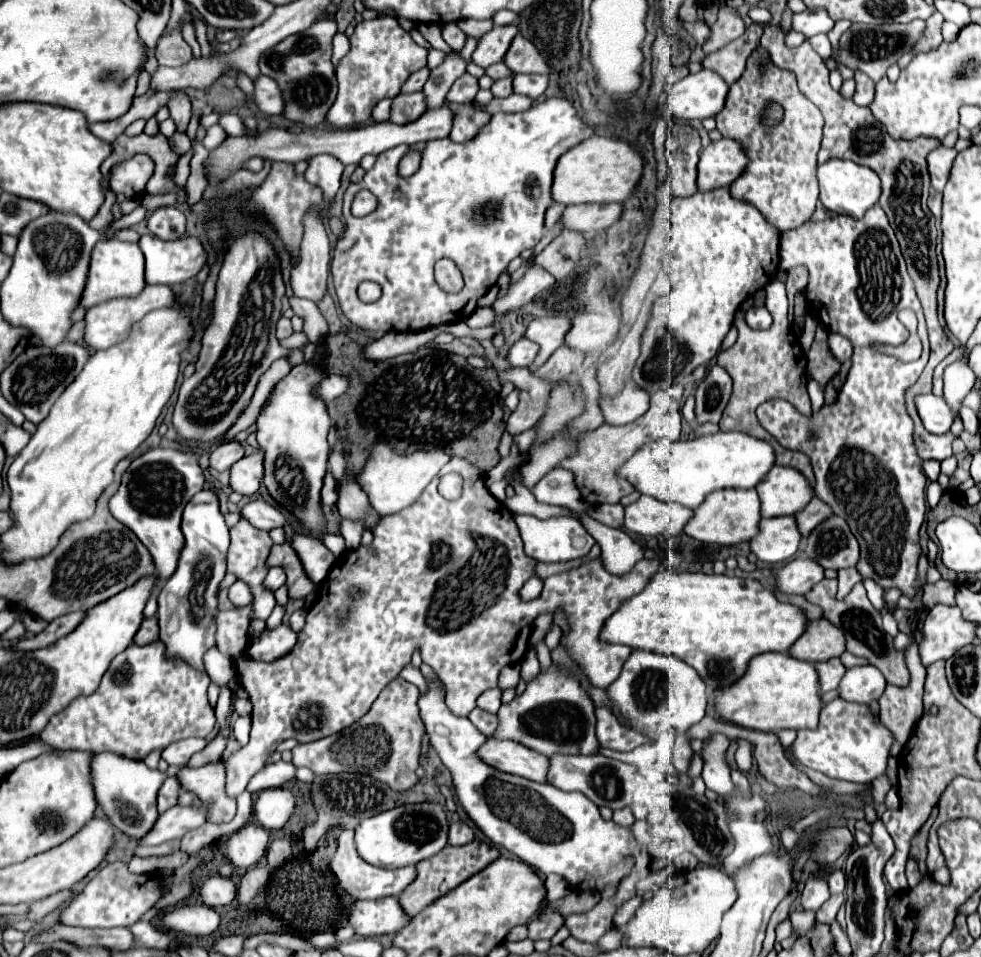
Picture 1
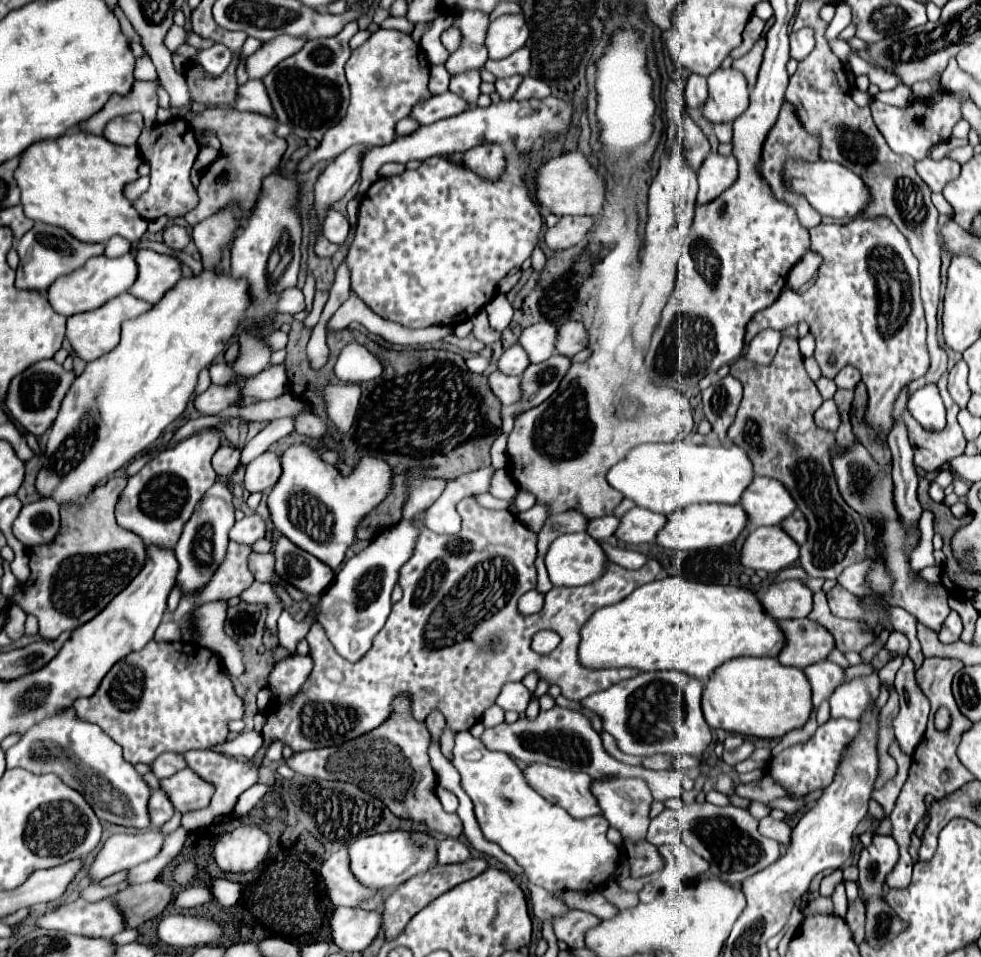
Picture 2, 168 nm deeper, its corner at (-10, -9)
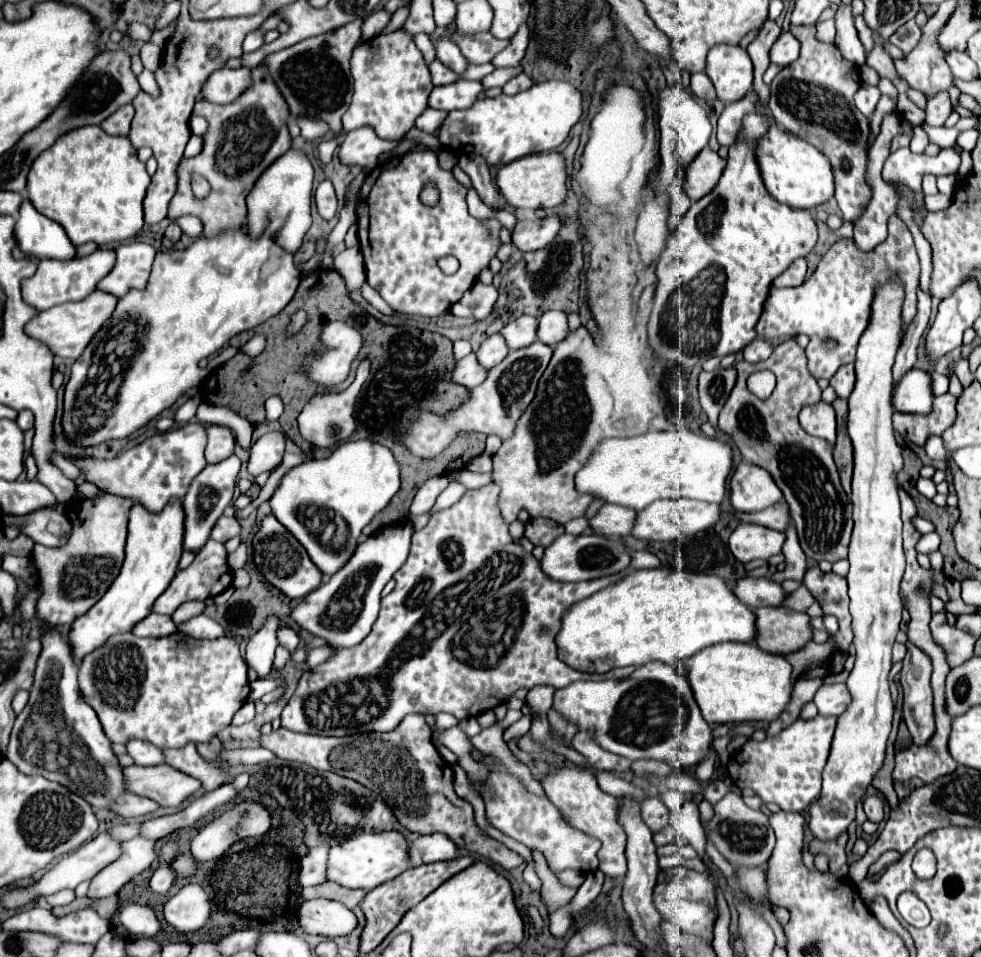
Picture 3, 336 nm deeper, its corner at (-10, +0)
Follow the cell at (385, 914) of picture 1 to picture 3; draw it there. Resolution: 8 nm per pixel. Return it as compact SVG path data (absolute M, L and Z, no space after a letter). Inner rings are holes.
M327 898L303 902L293 916L305 934L321 934L327 938L345 936L357 926L357 918L347 906Z

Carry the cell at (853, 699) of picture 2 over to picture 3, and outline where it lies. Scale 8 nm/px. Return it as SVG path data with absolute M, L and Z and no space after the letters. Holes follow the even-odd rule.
M823 684L813 698L821 716L839 716L851 702L845 684Z

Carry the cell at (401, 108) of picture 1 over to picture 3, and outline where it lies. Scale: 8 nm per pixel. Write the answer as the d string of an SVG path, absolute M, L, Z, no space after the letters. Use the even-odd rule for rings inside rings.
M459 78L453 84L433 88L433 92L429 96L429 106L437 108L437 110L447 110L447 112L459 110L459 108L469 108L483 90L485 88L481 82L471 82L471 80Z

